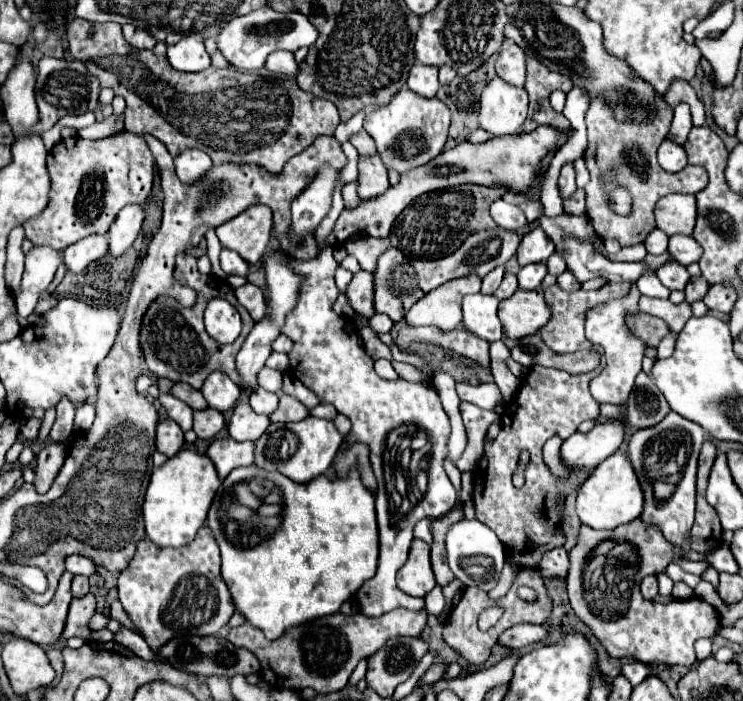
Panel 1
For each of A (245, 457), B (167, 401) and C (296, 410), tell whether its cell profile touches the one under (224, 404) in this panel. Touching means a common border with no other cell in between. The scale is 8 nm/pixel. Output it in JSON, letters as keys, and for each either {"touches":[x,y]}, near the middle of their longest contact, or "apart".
{"A":"apart","B":"apart","C":"apart"}

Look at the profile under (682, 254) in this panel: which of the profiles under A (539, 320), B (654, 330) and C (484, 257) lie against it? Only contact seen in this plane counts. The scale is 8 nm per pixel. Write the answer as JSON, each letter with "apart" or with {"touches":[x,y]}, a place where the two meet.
{"A":"apart","B":"apart","C":"apart"}

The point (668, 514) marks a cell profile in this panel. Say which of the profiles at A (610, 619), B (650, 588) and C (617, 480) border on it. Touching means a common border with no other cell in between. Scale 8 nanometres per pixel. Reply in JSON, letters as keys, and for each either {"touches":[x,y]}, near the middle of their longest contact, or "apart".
{"A":{"touches":[660,531]},"B":"apart","C":{"touches":[639,482]}}

